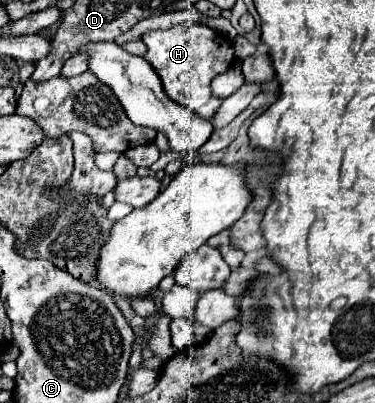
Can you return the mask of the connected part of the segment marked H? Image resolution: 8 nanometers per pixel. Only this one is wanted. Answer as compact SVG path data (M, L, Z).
M192 21L180 23L172 29L150 31L142 37L142 41L148 45L148 53L144 59L158 73L166 95L172 101L190 109L192 113L198 113L202 119L212 119L216 115L216 109L222 105L222 99L212 95L210 83L216 75L230 69L234 61L232 43L224 35L212 31L210 27Z

